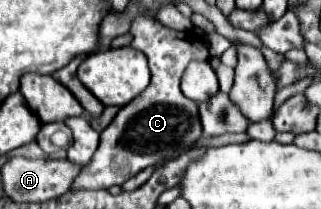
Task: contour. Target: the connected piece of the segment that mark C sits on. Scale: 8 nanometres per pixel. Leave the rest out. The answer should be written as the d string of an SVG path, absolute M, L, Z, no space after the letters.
M135 18L129 34L133 36L131 46L141 50L149 60L151 84L135 100L125 104L113 122L101 132L101 142L95 156L91 158L89 166L85 166L75 178L71 190L99 190L123 184L143 168L159 164L159 160L163 160L167 154L195 146L203 136L199 106L197 102L183 96L179 82L189 62L209 60L209 48L205 40L201 40L201 36L195 32L171 30L155 18Z

